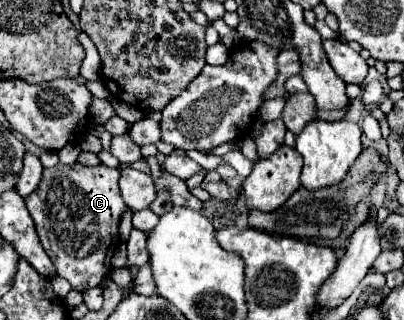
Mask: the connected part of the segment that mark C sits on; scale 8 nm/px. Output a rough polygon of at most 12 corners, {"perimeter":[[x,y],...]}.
{"perimeter":[[44,168],[24,198],[56,274],[78,292],[110,270],[120,172]]}

